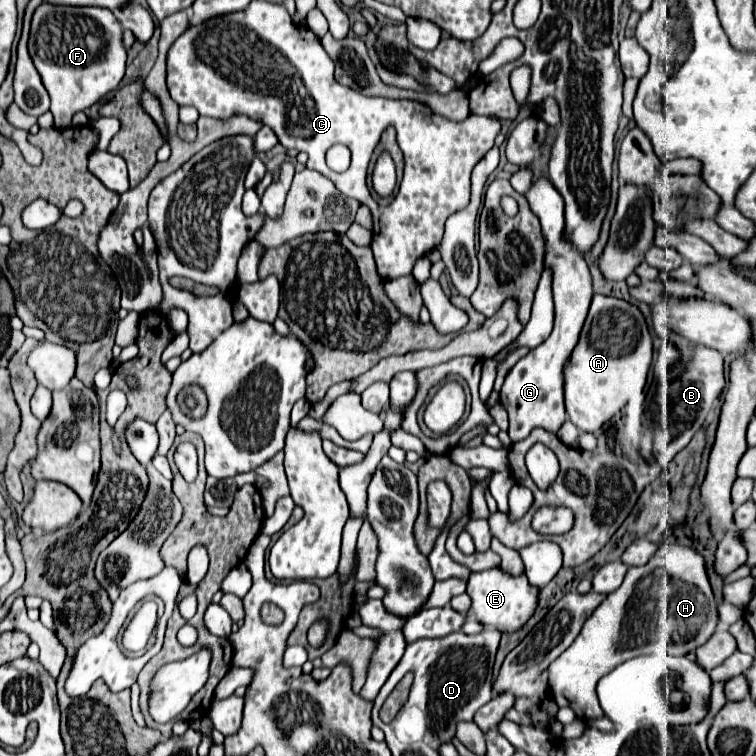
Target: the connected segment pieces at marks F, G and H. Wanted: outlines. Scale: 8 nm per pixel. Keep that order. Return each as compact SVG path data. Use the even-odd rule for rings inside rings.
M43 2L33 14L31 34L29 34L29 54L51 96L51 112L55 116L55 128L71 126L75 112L83 112L101 98L105 98L109 92L113 92L119 86L119 82L125 76L127 52L123 46L123 30L115 14L107 8L53 6Z
M535 180L529 192L525 194L531 210L541 220L547 252L545 264L553 270L553 298L555 298L555 326L551 336L533 348L525 358L521 358L505 378L501 388L501 404L509 412L509 424L533 424L545 428L547 432L557 434L557 430L567 420L565 404L563 404L563 368L567 368L567 358L571 360L571 352L579 342L579 332L583 330L591 298L591 272L585 264L583 256L567 242L563 242L563 198L555 192L555 186L547 180Z
M661 544L659 552L655 552L647 566L629 568L621 588L603 600L603 604L583 624L581 634L567 652L547 668L549 696L557 706L573 708L581 720L591 722L603 718L605 714L595 690L597 682L619 664L647 654L649 648L659 648L659 628L661 636L669 644L669 652L673 656L685 656L711 638L717 622L717 602L707 578L703 556L687 546ZM679 556L685 556L685 560ZM661 612L665 612L663 618Z

